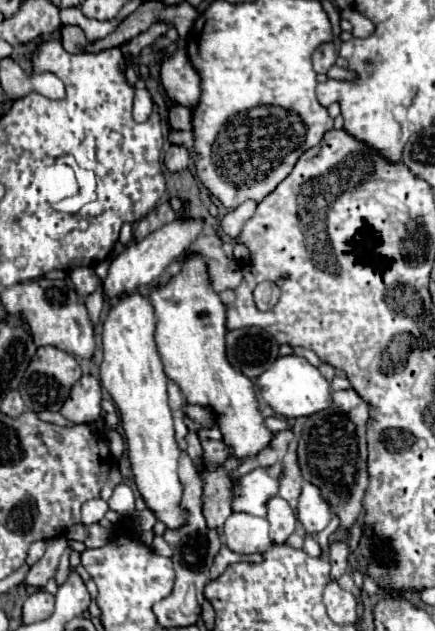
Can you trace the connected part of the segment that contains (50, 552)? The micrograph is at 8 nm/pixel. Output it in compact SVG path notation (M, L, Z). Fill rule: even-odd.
M58 535L58 537L50 539L50 541L48 541L48 547L46 547L44 557L42 557L36 565L32 565L32 567L30 567L30 571L28 571L28 575L26 575L28 579L26 579L24 583L34 585L34 587L44 587L44 585L48 583L48 579L50 579L50 577L54 577L56 567L58 567L58 561L60 561L60 555L64 553L64 549L66 549L66 547L68 547L66 537Z

